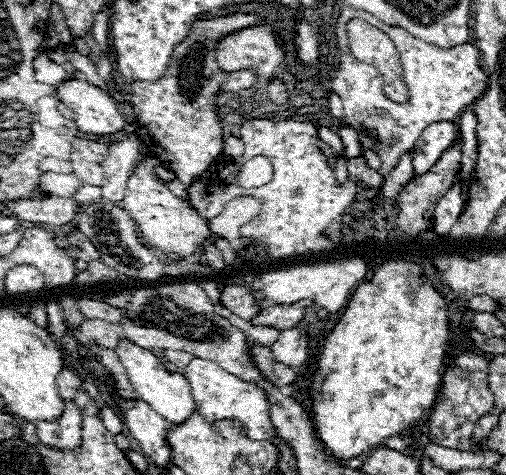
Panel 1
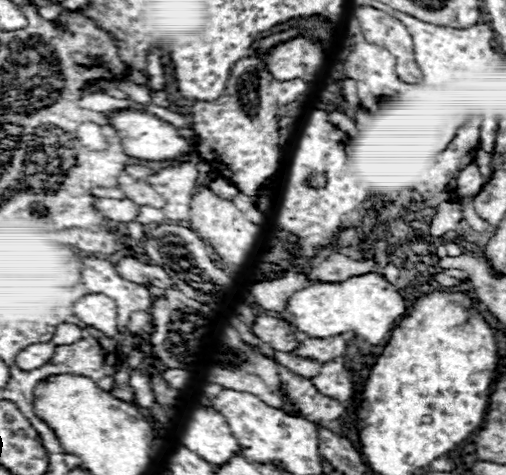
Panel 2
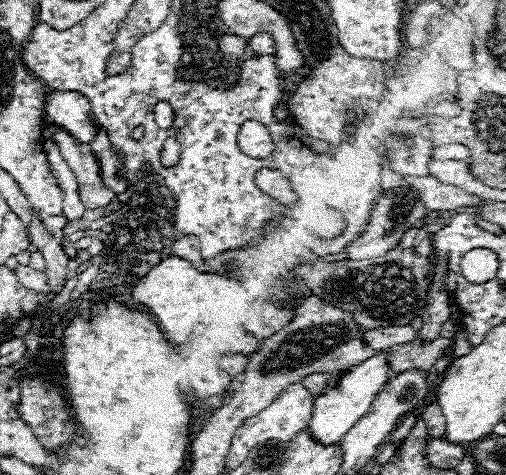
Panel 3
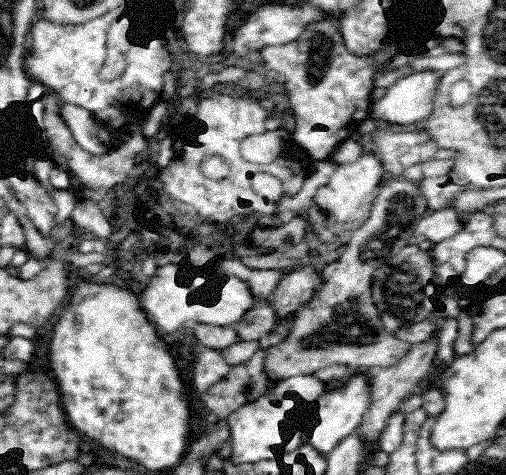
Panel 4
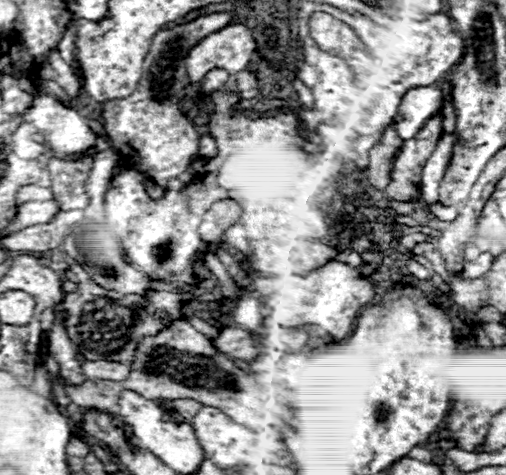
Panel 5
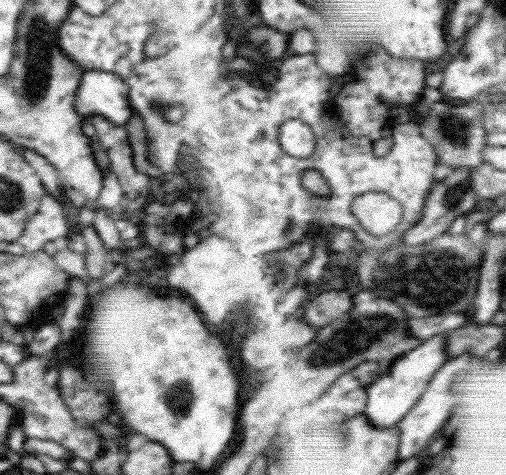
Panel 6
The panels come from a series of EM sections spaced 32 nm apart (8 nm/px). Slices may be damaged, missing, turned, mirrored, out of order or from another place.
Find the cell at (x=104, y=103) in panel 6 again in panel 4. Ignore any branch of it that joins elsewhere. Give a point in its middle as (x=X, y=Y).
(x=84, y=129)

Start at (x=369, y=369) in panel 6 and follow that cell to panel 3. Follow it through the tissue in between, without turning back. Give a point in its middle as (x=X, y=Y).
(x=314, y=383)

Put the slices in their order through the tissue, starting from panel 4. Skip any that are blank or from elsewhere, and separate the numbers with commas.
4, 2, 1, 5, 3, 6

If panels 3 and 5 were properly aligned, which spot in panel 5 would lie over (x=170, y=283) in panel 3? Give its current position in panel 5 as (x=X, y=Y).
(x=339, y=285)

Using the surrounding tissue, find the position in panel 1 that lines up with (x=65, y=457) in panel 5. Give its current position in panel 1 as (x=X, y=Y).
(x=54, y=389)

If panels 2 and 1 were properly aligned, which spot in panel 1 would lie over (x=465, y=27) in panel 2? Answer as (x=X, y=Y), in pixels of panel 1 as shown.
(x=452, y=44)

